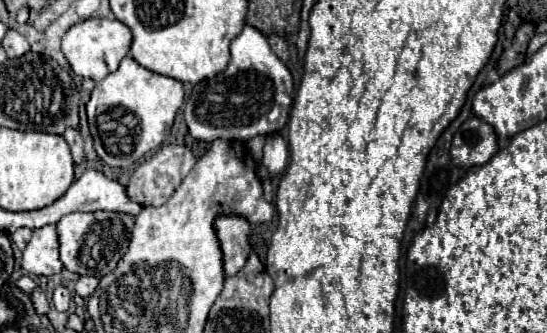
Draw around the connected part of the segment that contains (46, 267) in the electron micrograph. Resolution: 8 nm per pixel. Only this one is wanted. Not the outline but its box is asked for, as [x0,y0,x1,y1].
[23,225,63,277]

